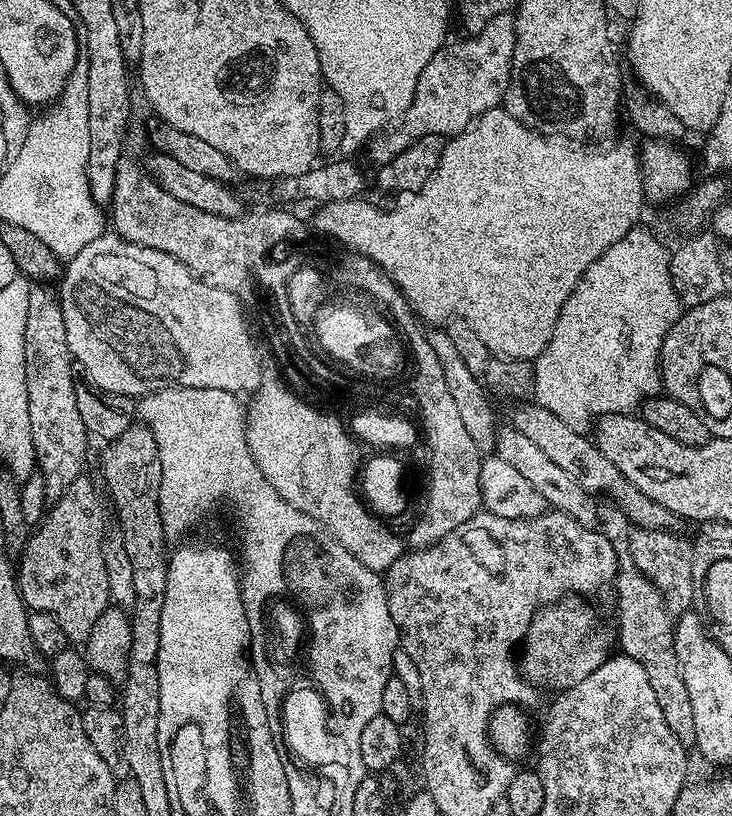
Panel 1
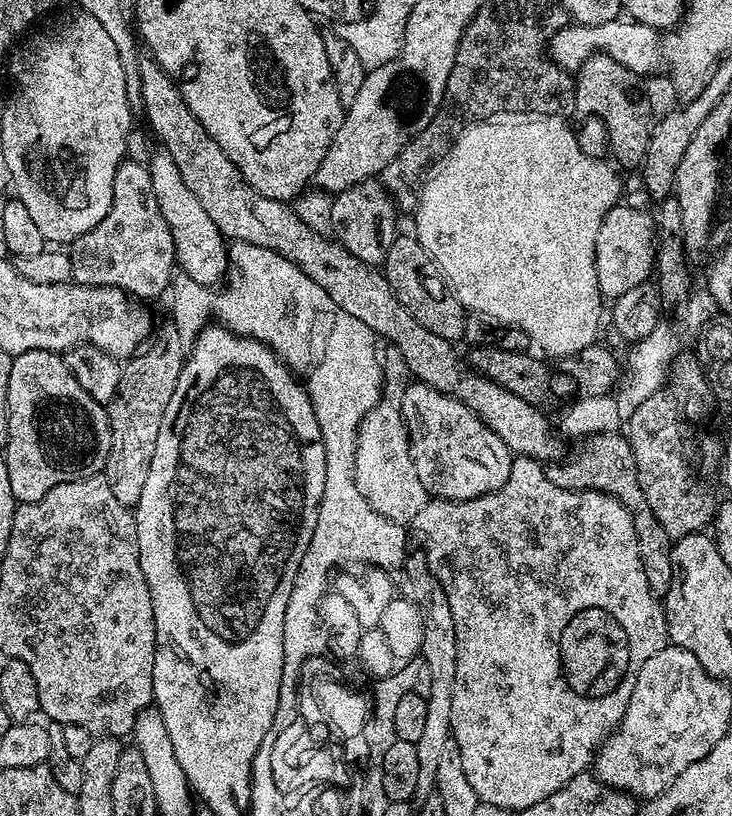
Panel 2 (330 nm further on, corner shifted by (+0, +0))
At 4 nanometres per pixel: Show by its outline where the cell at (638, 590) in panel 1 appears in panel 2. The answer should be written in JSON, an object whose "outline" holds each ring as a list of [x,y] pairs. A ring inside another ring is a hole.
{"outline":[[[620,432],[599,433],[587,437],[577,452],[569,451],[567,455],[553,460],[544,469],[546,478],[554,482],[554,486],[562,486],[562,490],[578,490],[579,492],[605,492],[614,497],[632,516],[634,530],[640,543],[642,566],[646,570],[646,582],[650,582],[650,590],[657,597],[664,597],[672,581],[672,546],[673,537],[662,530],[662,522],[654,518],[654,510],[646,502],[646,494],[642,494],[642,482],[638,482],[638,466],[634,462],[634,450],[630,450],[627,435]]]}

